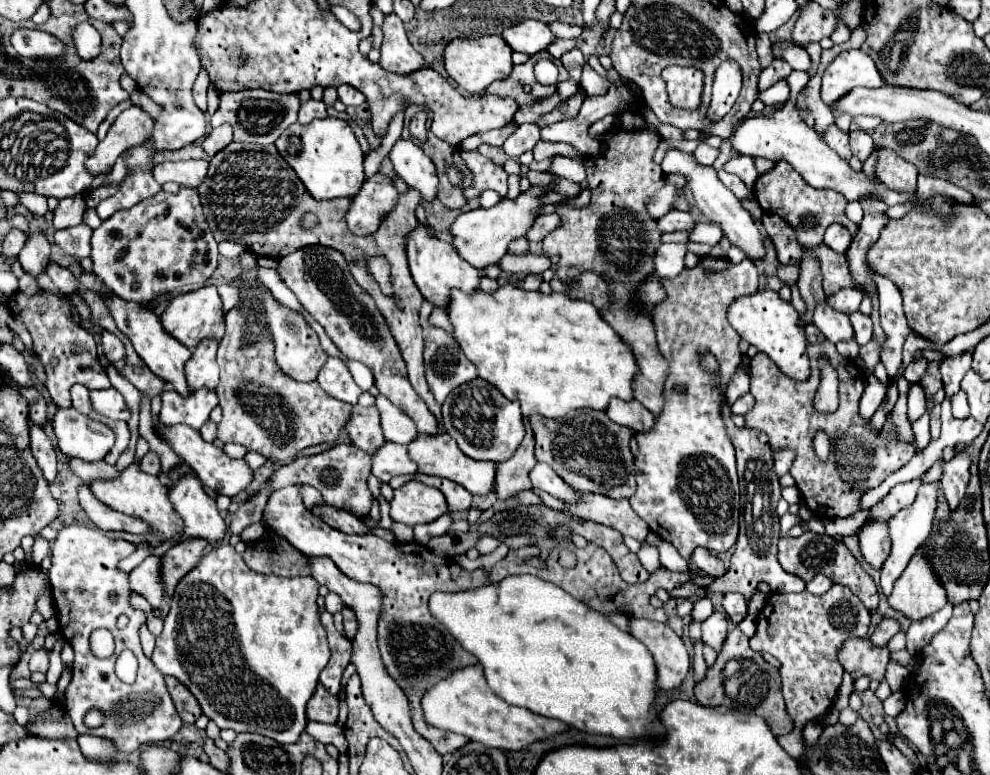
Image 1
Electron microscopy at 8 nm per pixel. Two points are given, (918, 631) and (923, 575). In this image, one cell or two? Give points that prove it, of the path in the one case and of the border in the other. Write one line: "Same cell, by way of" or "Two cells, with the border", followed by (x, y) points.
Two cells, with the border (913, 621), (920, 620), (921, 618), (926, 618), (928, 615), (934, 614), (937, 610), (940, 610), (948, 601)

